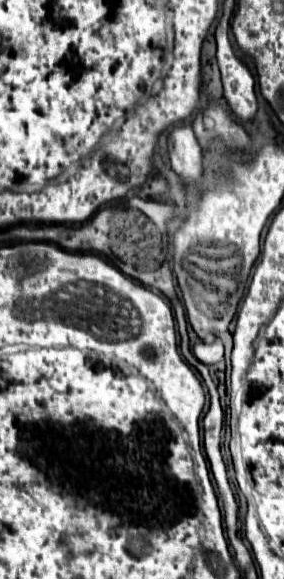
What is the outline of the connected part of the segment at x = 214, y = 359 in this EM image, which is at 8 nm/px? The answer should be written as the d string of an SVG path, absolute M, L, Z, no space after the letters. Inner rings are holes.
M214 340L212 344L206 342L198 342L194 346L194 356L202 362L202 364L218 364L224 358L224 346L220 340Z

